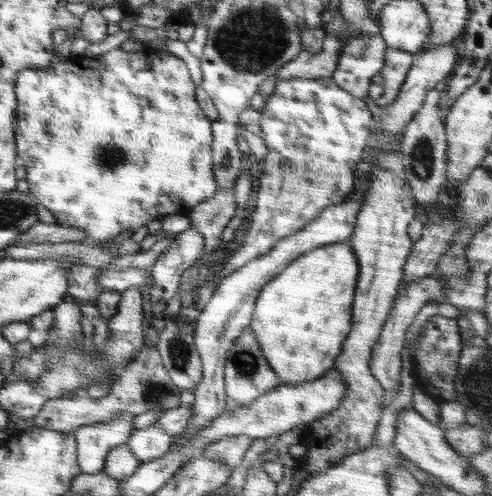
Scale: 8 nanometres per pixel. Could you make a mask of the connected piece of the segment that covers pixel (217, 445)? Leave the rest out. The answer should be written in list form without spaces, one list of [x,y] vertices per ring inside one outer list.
[[[232,435],[220,440],[214,440],[212,444],[208,444],[202,456],[211,460],[220,460],[230,468],[232,472],[238,467],[245,456],[245,452],[249,449],[253,441],[248,435]]]

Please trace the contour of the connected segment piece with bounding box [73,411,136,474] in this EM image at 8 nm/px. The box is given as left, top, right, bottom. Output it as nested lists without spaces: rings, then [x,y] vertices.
[[[120,411],[104,423],[79,426],[73,431],[76,437],[77,464],[80,472],[96,474],[106,465],[112,448],[126,444],[135,431],[134,413]]]

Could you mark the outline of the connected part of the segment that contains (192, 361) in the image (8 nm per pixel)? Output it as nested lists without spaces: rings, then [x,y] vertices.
[[[170,318],[158,334],[157,349],[162,364],[181,392],[192,392],[203,379],[202,361],[194,344],[194,334],[194,326],[178,326]]]

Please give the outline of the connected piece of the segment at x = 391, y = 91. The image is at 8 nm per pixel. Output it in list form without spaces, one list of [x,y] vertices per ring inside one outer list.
[[[387,47],[386,52],[384,54],[384,58],[386,59],[386,62],[384,62],[384,68],[382,68],[382,70],[380,70],[379,72],[379,74],[383,77],[384,80],[384,84],[382,85],[384,87],[384,93],[382,94],[382,96],[380,96],[380,98],[376,100],[376,102],[373,102],[369,97],[366,98],[368,103],[372,102],[373,104],[378,105],[379,107],[385,107],[386,105],[389,105],[390,103],[394,102],[394,99],[396,98],[396,95],[398,95],[398,91],[400,90],[402,83],[406,80],[408,71],[410,70],[410,67],[414,62],[414,54],[403,50],[398,50],[397,48]]]

